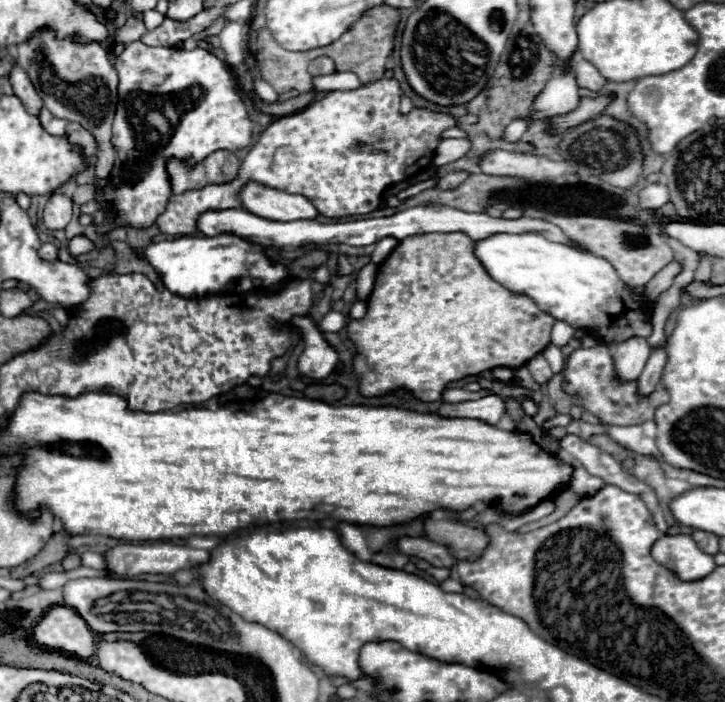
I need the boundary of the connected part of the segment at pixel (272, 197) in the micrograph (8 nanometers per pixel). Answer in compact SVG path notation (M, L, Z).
M257 182L245 184L245 188L241 188L239 192L239 200L241 200L241 208L267 220L289 222L303 218L313 220L317 216L317 210L307 198L287 194L275 188L265 188L265 184L257 184Z

